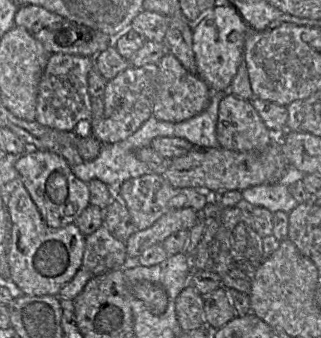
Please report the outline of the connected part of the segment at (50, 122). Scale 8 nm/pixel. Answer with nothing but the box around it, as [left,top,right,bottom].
[36,54,92,131]

